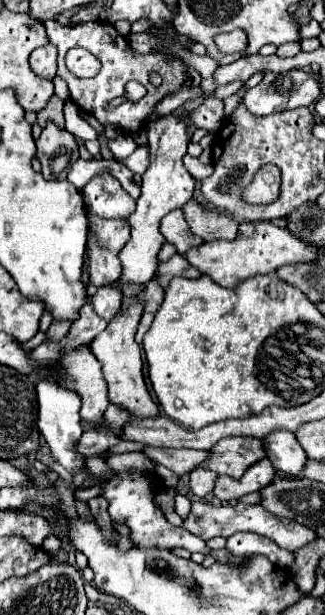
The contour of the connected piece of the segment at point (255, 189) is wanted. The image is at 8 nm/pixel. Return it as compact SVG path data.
M266 165L254 175L254 181L246 187L242 197L246 197L250 203L270 203L274 197L278 197L278 185L278 167Z

